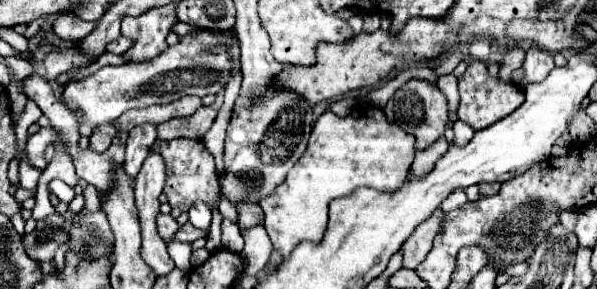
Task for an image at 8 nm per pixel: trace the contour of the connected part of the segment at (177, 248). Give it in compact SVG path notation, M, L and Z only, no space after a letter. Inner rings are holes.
M173 241L168 244L167 249L177 268L182 270L190 270L192 268L190 262L190 256L192 253L191 244Z

